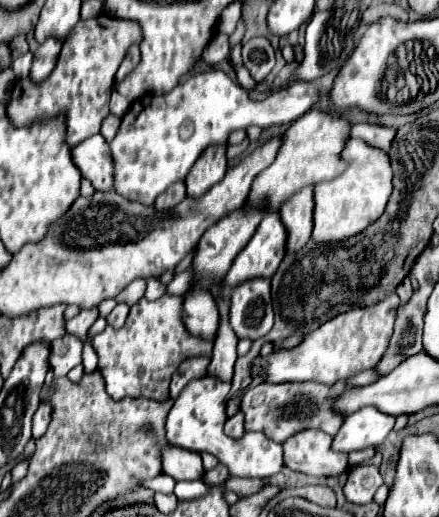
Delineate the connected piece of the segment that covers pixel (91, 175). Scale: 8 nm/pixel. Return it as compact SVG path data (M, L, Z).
M97 135L73 147L73 163L97 191L113 191L113 159L107 141Z

